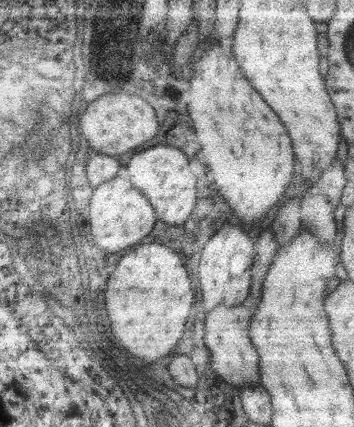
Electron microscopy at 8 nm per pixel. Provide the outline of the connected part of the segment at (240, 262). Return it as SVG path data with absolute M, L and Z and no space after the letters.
M221 226L206 240L201 247L201 258L197 266L197 278L195 278L203 312L211 311L215 305L230 307L242 304L250 289L253 246L253 240L237 226Z

